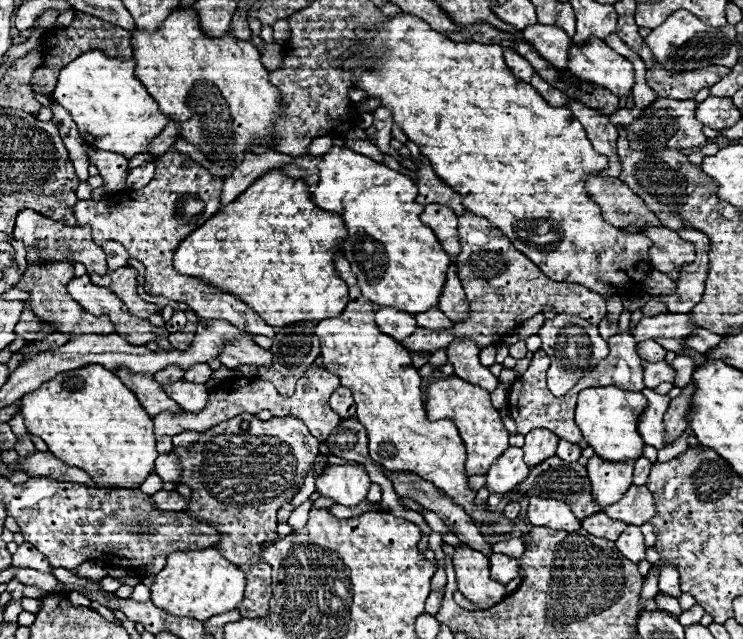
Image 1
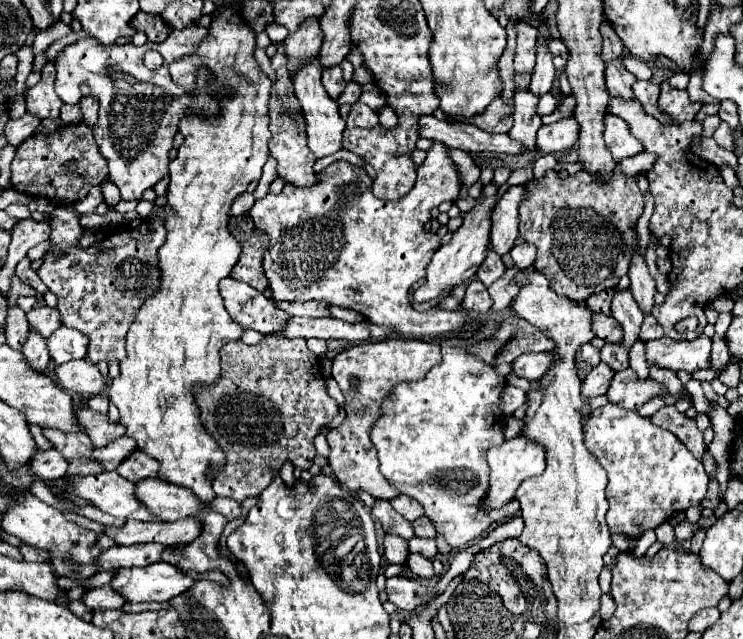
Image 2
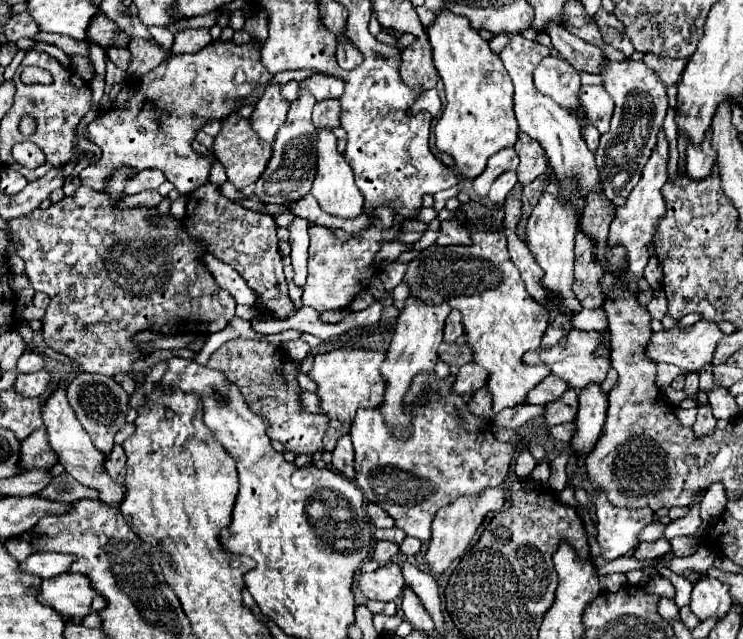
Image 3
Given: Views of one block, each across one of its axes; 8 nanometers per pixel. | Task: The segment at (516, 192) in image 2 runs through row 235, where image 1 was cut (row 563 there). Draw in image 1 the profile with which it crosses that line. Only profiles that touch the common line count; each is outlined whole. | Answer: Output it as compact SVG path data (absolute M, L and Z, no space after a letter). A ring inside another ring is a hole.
M492 554L490 556L490 576L502 584L508 584L512 578L518 576L518 560L506 554Z

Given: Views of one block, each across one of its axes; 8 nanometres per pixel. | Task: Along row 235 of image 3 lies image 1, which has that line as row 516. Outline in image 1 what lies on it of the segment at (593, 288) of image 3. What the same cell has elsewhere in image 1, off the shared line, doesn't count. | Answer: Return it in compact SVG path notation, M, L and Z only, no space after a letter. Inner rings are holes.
M552 456L536 466L530 468L530 474L524 482L520 482L518 486L518 494L520 496L540 496L540 498L554 498L554 500L562 500L566 502L572 512L576 514L578 520L582 520L584 516L590 516L590 514L596 514L600 512L600 508L596 508L596 502L592 500L592 492L590 492L590 484L588 484L588 476L586 476L586 468L578 462L566 462L566 460L560 460L558 456Z

